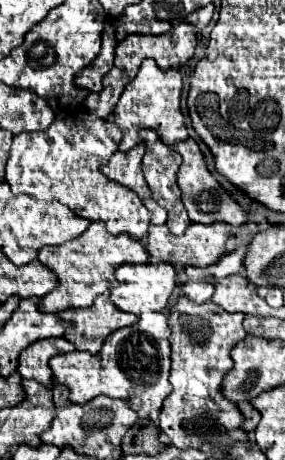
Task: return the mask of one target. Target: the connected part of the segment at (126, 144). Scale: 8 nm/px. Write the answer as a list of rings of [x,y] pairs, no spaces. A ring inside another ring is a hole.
[[[146,59],[142,63],[138,75],[124,87],[120,101],[116,103],[112,115],[106,117],[106,121],[112,121],[112,123],[120,125],[120,129],[122,129],[120,151],[132,149],[136,143],[140,143],[140,139],[134,137],[132,127],[154,129],[158,133],[160,141],[166,145],[188,139],[188,131],[184,127],[184,115],[180,111],[180,91],[182,91],[182,75],[178,73],[178,69],[162,71],[154,59]]]

